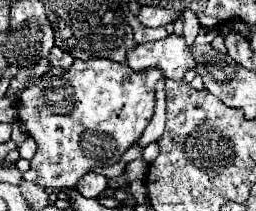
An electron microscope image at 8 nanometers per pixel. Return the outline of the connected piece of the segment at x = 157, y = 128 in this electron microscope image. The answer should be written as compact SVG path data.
M163 81L157 83L157 103L155 103L155 115L151 119L151 123L145 127L141 139L137 141L141 147L147 147L149 143L153 143L159 135L165 130L166 123L166 91L163 89Z

